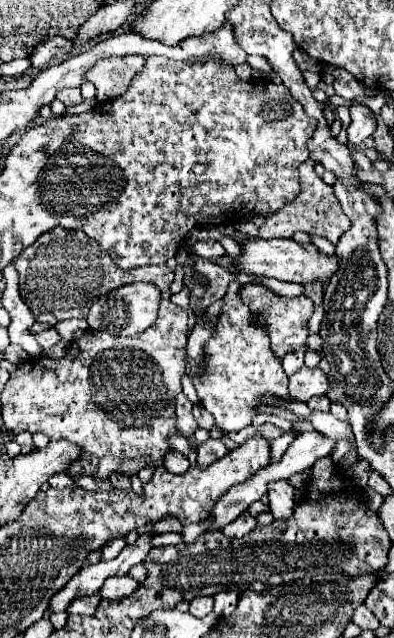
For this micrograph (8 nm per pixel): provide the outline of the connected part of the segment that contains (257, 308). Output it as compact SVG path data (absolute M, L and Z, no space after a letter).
M244 286L240 290L244 304L248 304L252 308L252 312L262 320L262 324L266 326L266 332L270 336L272 342L272 350L276 352L278 358L284 358L284 354L294 352L304 348L304 342L308 338L308 320L314 312L314 304L310 298L306 296L298 296L298 298L282 298L276 296L274 292L260 288L260 286Z

